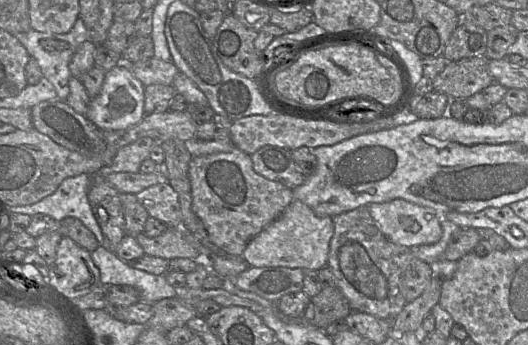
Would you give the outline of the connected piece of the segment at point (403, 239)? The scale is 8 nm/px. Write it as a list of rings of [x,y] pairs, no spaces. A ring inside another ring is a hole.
[[[401,198],[368,207],[382,233],[393,243],[416,248],[435,243],[442,236],[440,215],[433,208]]]

